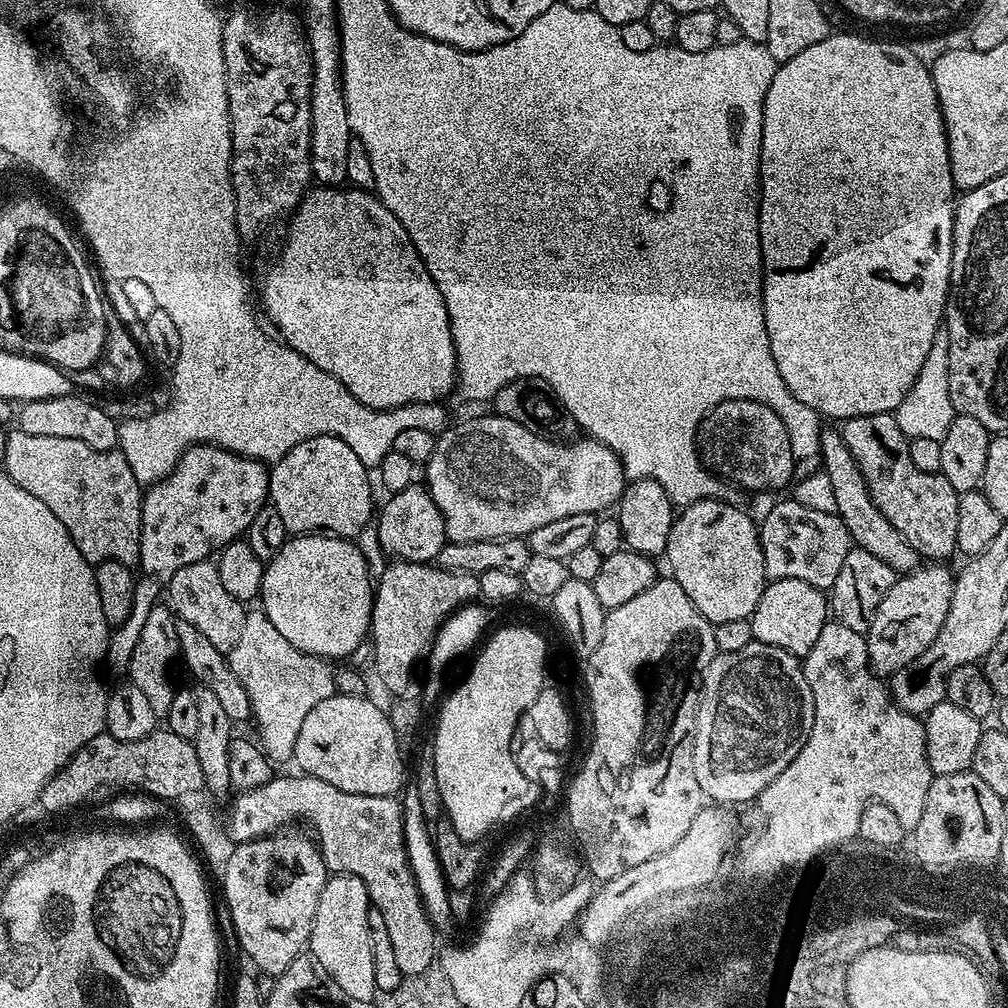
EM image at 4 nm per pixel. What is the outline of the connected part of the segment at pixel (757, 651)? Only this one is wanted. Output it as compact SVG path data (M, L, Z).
M753 642L750 646L745 646L743 650L737 650L734 654L725 652L717 654L708 663L707 668L702 673L702 687L700 690L700 704L696 708L696 732L692 736L692 753L694 754L694 778L698 778L698 786L704 791L705 797L709 801L720 806L733 806L732 804L744 804L755 801L756 797L764 787L798 754L798 750L804 744L804 739L808 736L808 731L814 718L814 702L812 701L812 691L806 682L806 674L801 657L790 654L786 650L778 650L778 646L769 644L758 644Z

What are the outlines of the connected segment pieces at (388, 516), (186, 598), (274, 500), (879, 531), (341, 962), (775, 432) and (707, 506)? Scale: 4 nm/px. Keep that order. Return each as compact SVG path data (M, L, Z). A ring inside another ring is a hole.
M417 482L406 486L406 490L391 493L387 499L384 509L381 512L379 509L374 520L376 540L380 543L381 550L388 558L409 560L419 564L435 561L438 550L442 550L442 546L448 543L449 539L442 510L438 510L427 487Z
M211 559L182 566L182 570L178 570L174 578L168 580L166 591L167 603L177 617L190 622L190 626L198 626L198 630L202 630L202 634L206 634L206 638L210 638L210 642L218 646L220 652L227 654L234 642L238 642L244 629L246 608L241 601L234 598L234 594L226 594L226 589L222 587L222 578L218 578L218 570Z
M319 436L318 438L310 438L306 442L298 442L298 446L294 446L294 450L290 450L283 458L275 461L275 463L271 465L268 474L268 500L270 501L270 507L272 507L274 510L278 510L278 515L280 515L282 518L282 526L286 526L286 530L289 534L295 534L298 536L307 536L309 534L331 534L333 536L342 536L345 538L356 538L356 535L358 535L359 532L367 526L367 524L369 527L370 521L374 516L374 508L372 512L372 484L370 481L368 481L368 476L370 476L370 470L361 462L361 460L358 458L358 454L354 454L354 450L350 450L350 446L346 446L346 442L342 442L342 438L338 438L337 436Z
M821 427L818 460L824 463L821 464L822 470L826 478L830 478L830 487L834 490L835 513L846 526L853 545L874 554L874 558L886 562L886 566L890 566L890 570L897 574L913 572L921 567L922 558L916 553L914 546L910 546L910 542L906 542L906 538L902 538L902 534L898 534L898 530L894 530L894 526L886 522L886 516L878 510L878 506L874 506L858 464L854 462L854 456L850 454L844 442L843 431L839 427Z
M345 872L329 875L326 886L322 886L322 898L318 898L318 910L306 945L311 959L315 963L317 960L321 970L340 987L341 994L352 1000L372 1000L378 996L374 982L369 907L366 882L362 882L362 878Z
M724 400L714 406L700 423L698 451L709 472L752 494L787 489L797 475L798 460L791 454L790 437L782 419L774 408L758 402Z
M699 500L693 504L687 505L683 509L684 512L675 517L672 521L672 529L668 535L668 551L666 553L666 561L668 560L668 568L670 571L671 579L678 582L678 586L682 586L682 590L686 590L686 598L690 598L690 602L694 602L696 609L701 612L703 616L712 623L712 625L721 624L722 622L734 622L738 618L743 620L751 617L752 611L758 606L758 598L762 598L764 593L764 585L766 583L766 577L764 575L764 559L762 558L762 546L760 545L760 533L758 531L757 521L751 520L747 516L748 512L743 508L735 508L732 505L728 505L724 501L718 500Z

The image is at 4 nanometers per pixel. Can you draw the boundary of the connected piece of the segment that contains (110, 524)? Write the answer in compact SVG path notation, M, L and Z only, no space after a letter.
M12 430L8 433L6 454L2 457L2 468L17 486L22 490L26 490L26 494L34 494L34 498L39 498L43 504L50 506L50 511L58 518L58 522L62 522L62 526L66 526L66 530L70 534L74 546L80 551L82 558L87 560L89 564L95 566L104 560L113 560L114 562L122 562L129 566L139 565L142 486L134 478L134 470L130 470L130 462L126 462L126 458L121 452L118 450L110 452L94 450L94 446L86 446L86 442L78 442L74 438L38 438L34 434L26 434L19 430Z

